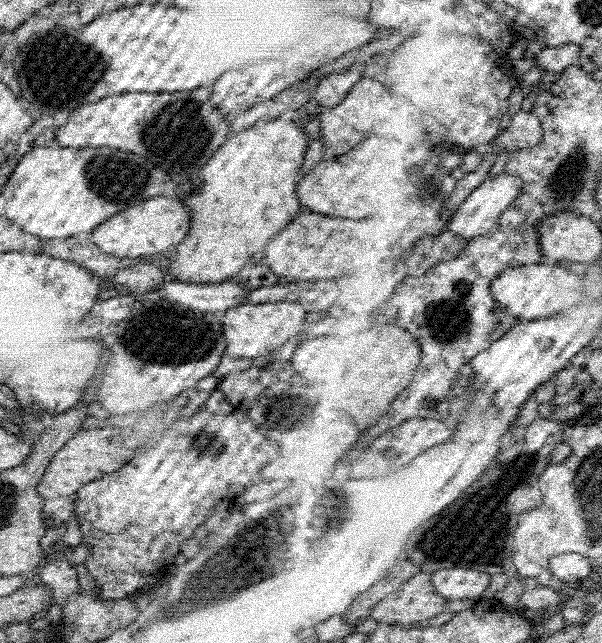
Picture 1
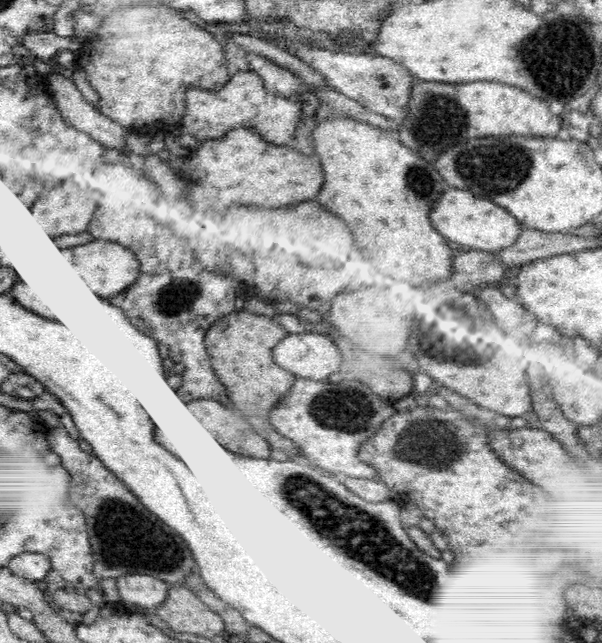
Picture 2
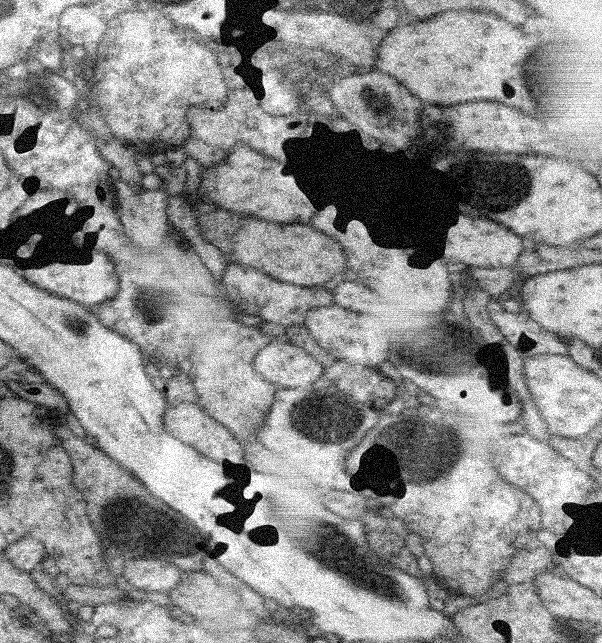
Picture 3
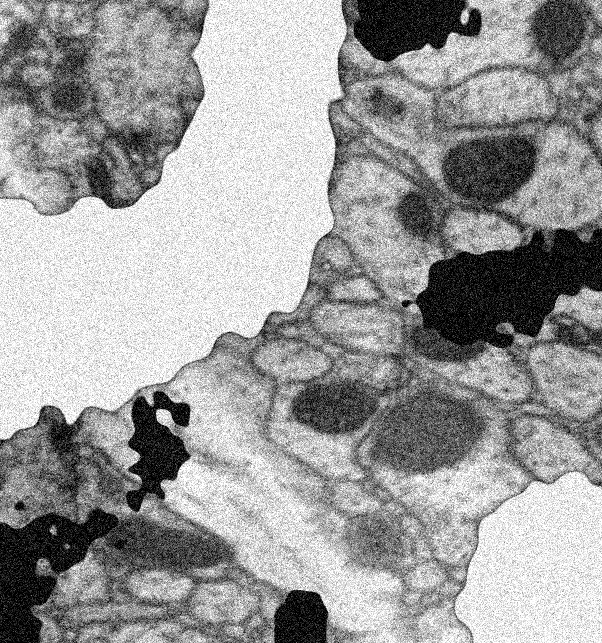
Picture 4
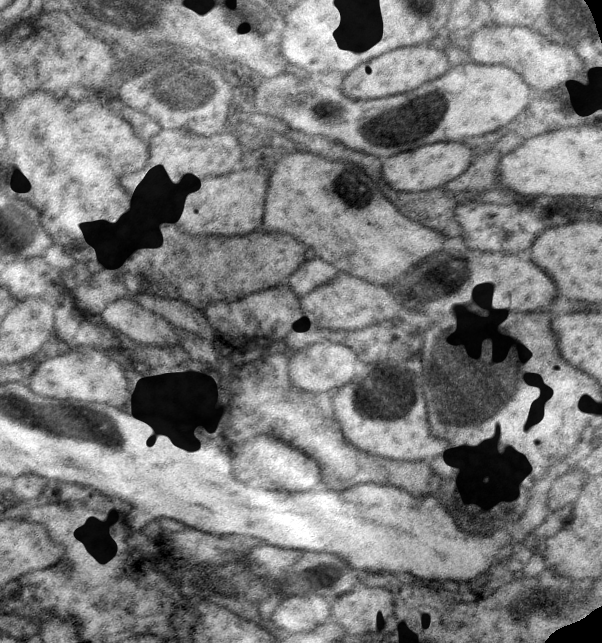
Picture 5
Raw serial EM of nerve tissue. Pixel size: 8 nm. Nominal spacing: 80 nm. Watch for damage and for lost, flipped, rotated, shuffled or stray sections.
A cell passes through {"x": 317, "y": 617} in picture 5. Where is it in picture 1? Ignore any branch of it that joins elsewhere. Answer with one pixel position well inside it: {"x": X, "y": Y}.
{"x": 454, "y": 584}

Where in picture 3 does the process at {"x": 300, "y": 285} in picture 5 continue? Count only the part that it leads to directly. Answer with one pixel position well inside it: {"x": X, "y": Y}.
{"x": 352, "y": 295}

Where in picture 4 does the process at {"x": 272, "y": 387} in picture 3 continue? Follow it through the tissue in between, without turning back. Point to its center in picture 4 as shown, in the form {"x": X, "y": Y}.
{"x": 217, "y": 372}

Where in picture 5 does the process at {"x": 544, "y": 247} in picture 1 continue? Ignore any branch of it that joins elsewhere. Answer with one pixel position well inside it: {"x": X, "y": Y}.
{"x": 26, "y": 327}

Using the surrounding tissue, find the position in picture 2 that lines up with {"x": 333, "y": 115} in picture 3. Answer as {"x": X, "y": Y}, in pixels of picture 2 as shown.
{"x": 340, "y": 96}

